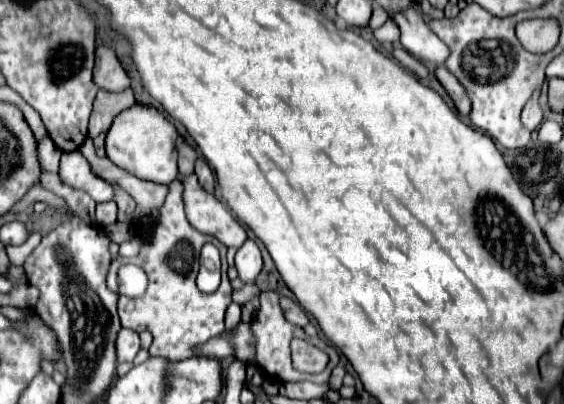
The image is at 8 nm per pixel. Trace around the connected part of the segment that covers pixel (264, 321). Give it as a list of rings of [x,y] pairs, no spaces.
[[[264,291],[262,297],[260,297],[260,309],[252,321],[252,331],[256,335],[256,341],[258,341],[258,353],[256,353],[256,363],[270,375],[270,377],[276,377],[280,381],[312,381],[312,383],[328,383],[330,379],[330,371],[336,367],[338,363],[338,351],[332,347],[332,345],[326,345],[326,353],[330,355],[330,363],[328,367],[318,373],[318,375],[310,375],[310,373],[300,373],[292,367],[292,359],[290,359],[290,341],[292,337],[306,337],[304,331],[292,323],[288,323],[284,319],[284,313],[280,309],[280,303],[278,303],[278,293],[276,291]]]

